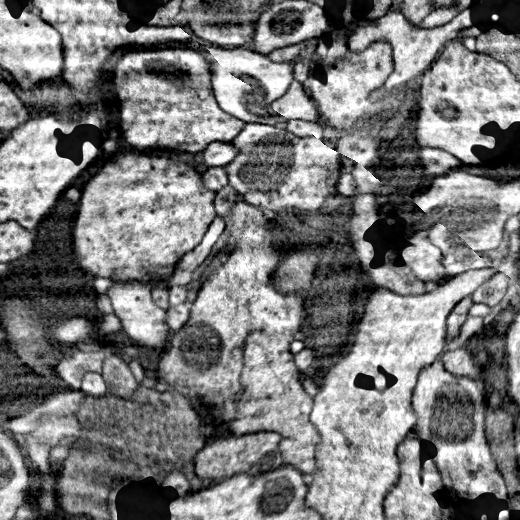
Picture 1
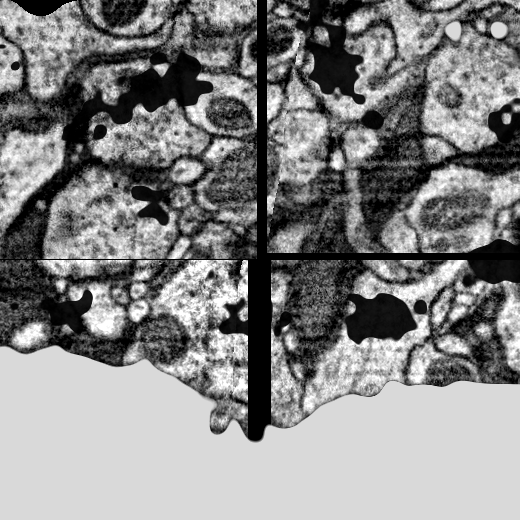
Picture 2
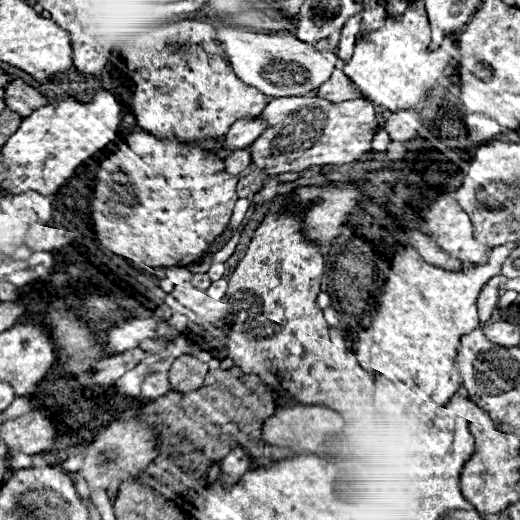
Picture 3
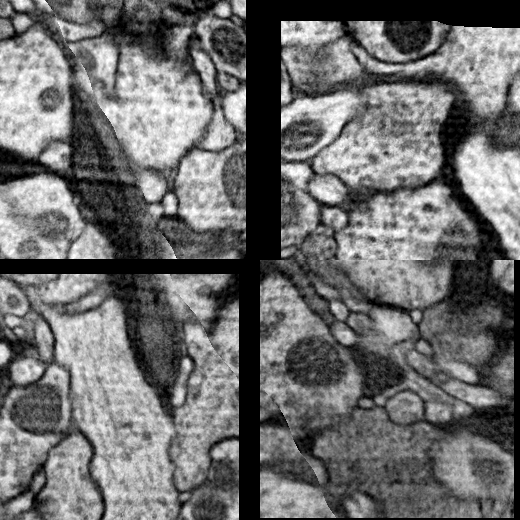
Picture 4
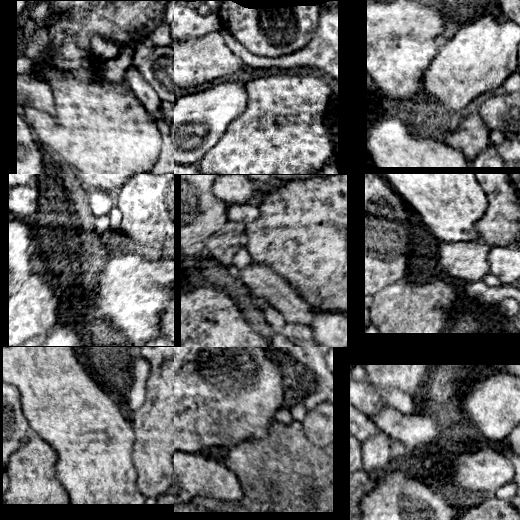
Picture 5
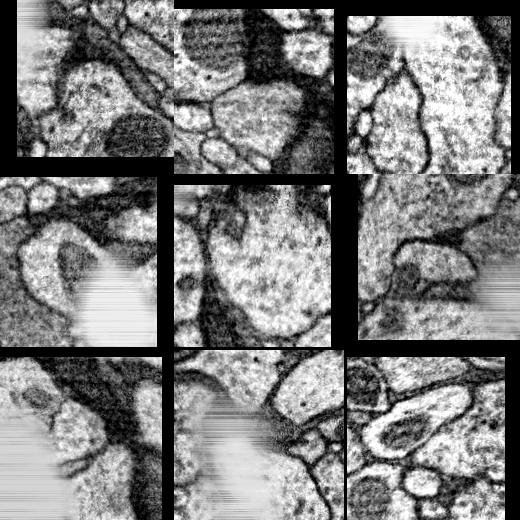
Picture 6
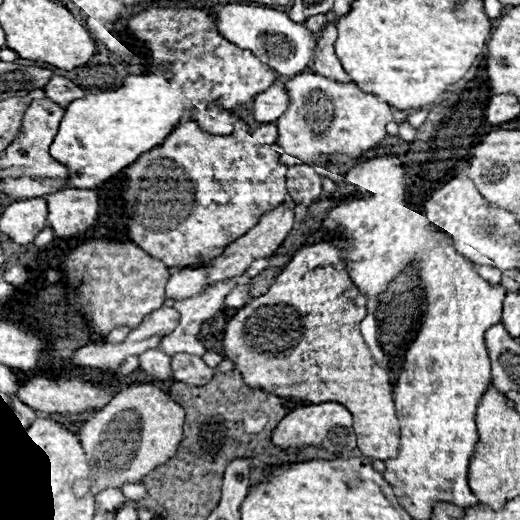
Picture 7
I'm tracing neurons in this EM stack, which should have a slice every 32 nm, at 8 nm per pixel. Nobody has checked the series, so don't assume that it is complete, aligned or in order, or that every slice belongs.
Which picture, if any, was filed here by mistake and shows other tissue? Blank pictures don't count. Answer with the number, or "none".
none

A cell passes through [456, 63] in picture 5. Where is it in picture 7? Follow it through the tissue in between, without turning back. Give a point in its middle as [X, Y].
[40, 32]

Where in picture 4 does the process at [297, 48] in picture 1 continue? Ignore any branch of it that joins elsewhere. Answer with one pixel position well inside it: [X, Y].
[225, 83]

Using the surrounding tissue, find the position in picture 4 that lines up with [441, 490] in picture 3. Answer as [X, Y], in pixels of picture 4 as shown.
[120, 516]

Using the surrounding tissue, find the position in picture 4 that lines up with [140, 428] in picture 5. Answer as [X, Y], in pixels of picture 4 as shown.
[179, 424]

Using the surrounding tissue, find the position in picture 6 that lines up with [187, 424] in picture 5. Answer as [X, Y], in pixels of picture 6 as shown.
[424, 211]

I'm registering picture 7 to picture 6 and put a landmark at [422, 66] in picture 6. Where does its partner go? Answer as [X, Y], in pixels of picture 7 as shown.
[472, 383]

